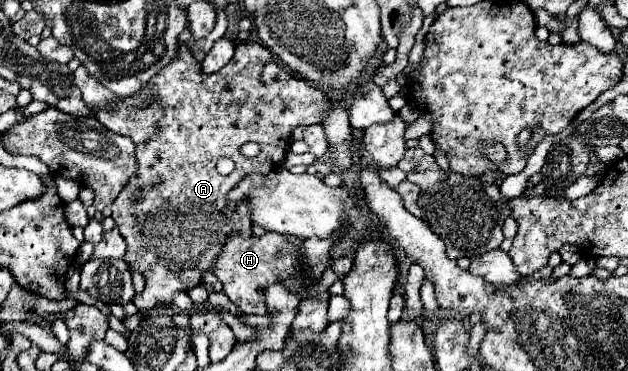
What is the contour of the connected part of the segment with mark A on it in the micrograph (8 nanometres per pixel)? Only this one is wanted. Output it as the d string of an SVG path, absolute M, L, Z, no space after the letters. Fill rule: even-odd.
M240 41L240 43L236 43L234 57L232 57L220 71L216 71L216 73L212 73L212 75L204 75L204 73L200 71L200 63L194 61L192 53L190 53L190 51L184 47L184 43L182 43L182 45L180 45L180 55L178 55L168 67L164 67L164 71L160 71L160 75L156 75L156 79L150 79L150 85L158 91L158 103L164 105L164 119L158 123L160 135L158 135L156 139L152 139L152 141L142 143L142 145L136 147L136 161L138 161L136 175L132 175L132 179L128 179L128 183L124 185L124 191L120 191L120 195L118 195L116 201L112 203L112 219L116 221L120 233L124 235L124 239L126 239L126 243L128 243L128 251L126 251L126 255L124 255L124 261L128 261L128 269L130 269L132 273L138 271L138 273L146 279L144 291L138 293L138 295L134 295L134 299L132 299L132 303L136 305L136 309L138 309L140 313L150 311L150 309L156 309L156 307L168 307L168 305L172 305L174 293L178 293L178 291L190 291L192 287L200 285L202 273L212 271L212 267L214 267L214 263L216 263L216 257L218 257L220 251L224 249L224 241L234 233L236 223L238 223L238 221L244 221L244 219L250 219L248 203L246 203L246 201L240 201L236 207L228 207L228 199L226 199L228 191L230 191L242 177L256 175L256 173L258 173L258 175L270 175L270 173L278 167L278 163L282 163L282 159L286 157L286 153L288 153L288 149L290 149L290 135L292 135L292 129L294 129L296 125L310 125L310 121L312 121L312 123L322 123L322 121L328 117L328 113L330 113L330 101L326 99L326 95L322 93L320 87L310 87L308 81L298 79L296 75L292 75L288 69L284 69L282 65L278 65L278 61L270 55L270 51L268 51L264 45L252 43L252 41ZM248 141L254 141L254 143L260 145L260 153L258 153L256 157L252 157L252 159L246 159L246 157L242 157L242 153L240 153L242 143L248 143ZM220 157L228 157L228 159L236 161L236 169L234 169L230 175L220 175L220 173L216 171L216 161L218 161Z

